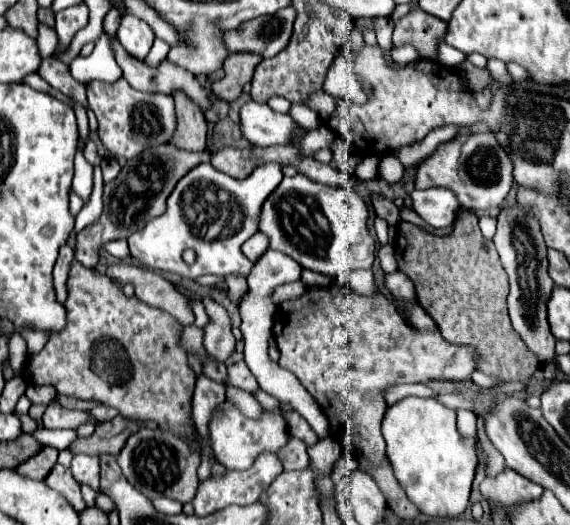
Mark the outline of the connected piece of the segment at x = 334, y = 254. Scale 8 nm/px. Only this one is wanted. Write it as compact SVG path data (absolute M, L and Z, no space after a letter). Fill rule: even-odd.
M296 174L284 178L262 206L260 232L270 240L272 250L294 258L306 270L338 278L352 270L370 270L376 242L368 232L368 206L350 188L332 188Z

